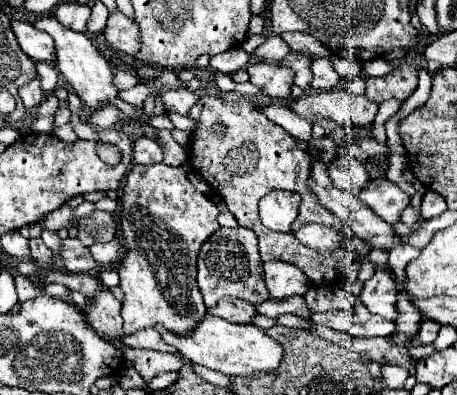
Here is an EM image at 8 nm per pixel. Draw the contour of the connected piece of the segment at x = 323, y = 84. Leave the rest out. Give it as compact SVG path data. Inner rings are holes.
M317 58L313 60L313 90L331 90L339 82L337 72L331 66L331 60Z

